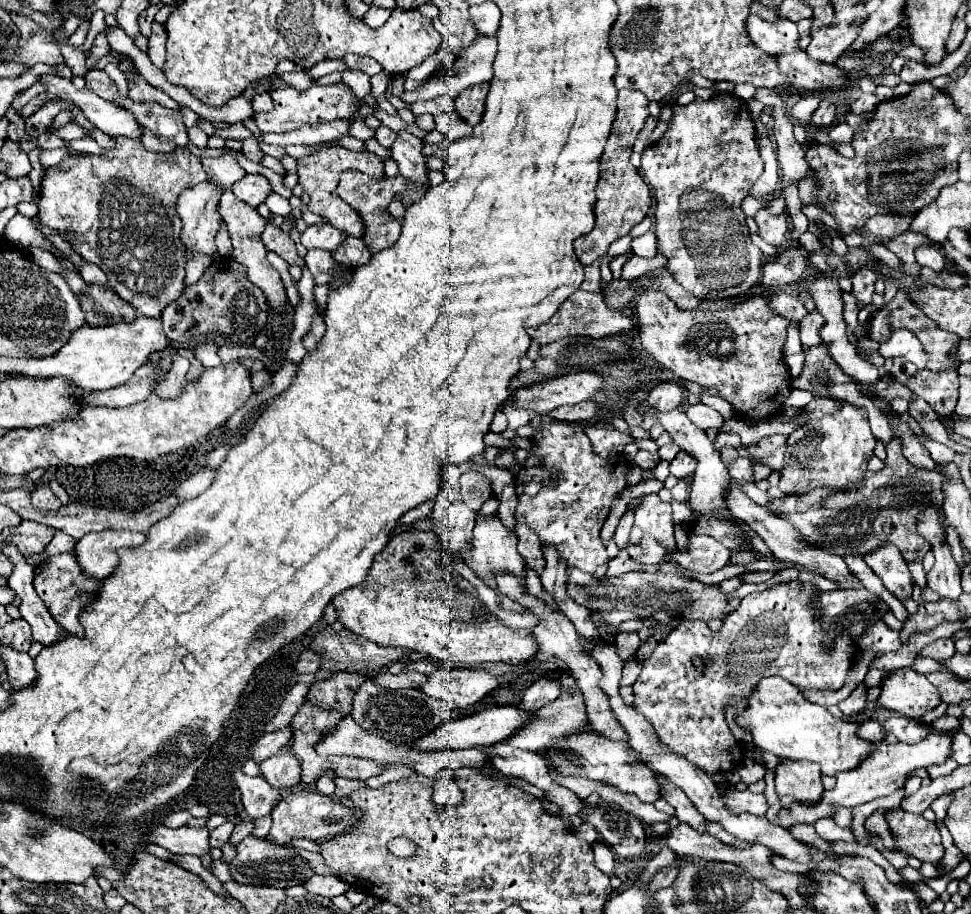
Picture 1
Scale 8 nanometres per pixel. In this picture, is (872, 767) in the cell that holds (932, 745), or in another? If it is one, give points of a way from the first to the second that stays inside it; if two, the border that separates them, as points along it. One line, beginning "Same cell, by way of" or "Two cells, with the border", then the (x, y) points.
Same cell, by way of (879, 773)

